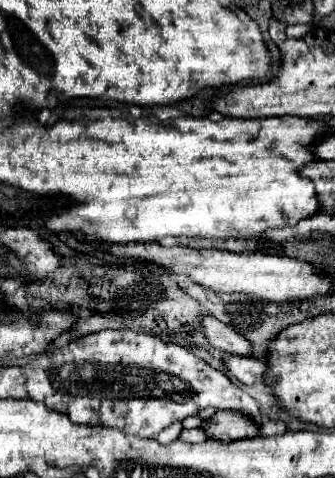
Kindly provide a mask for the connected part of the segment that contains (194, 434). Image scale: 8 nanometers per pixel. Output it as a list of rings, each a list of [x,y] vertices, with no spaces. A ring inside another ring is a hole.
[[[201,428],[184,429],[179,435],[179,439],[188,443],[199,443],[207,439],[205,432]]]

